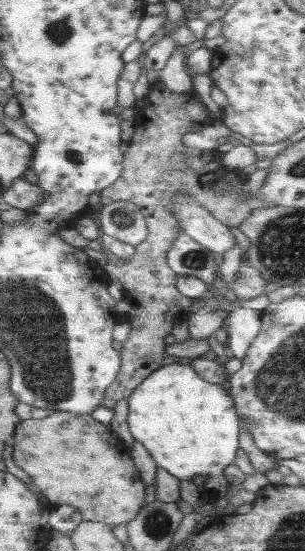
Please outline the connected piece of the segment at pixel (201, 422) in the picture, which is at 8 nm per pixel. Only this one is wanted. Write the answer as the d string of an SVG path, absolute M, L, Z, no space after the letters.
M169 364L152 372L128 396L128 430L139 440L158 467L180 480L189 480L197 474L206 475L205 488L211 490L211 500L226 496L231 485L225 479L224 468L233 464L239 450L238 417L234 400L218 384L203 380L202 376L188 364Z

